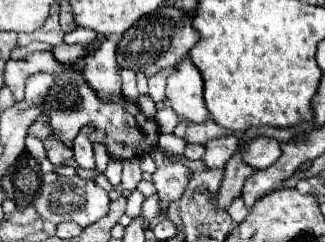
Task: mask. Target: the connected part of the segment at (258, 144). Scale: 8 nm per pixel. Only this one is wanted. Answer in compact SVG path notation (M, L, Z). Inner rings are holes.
M259 136L253 138L251 142L247 142L245 146L245 158L247 164L255 166L255 168L269 168L271 164L275 164L281 156L281 144L273 138L267 136Z

